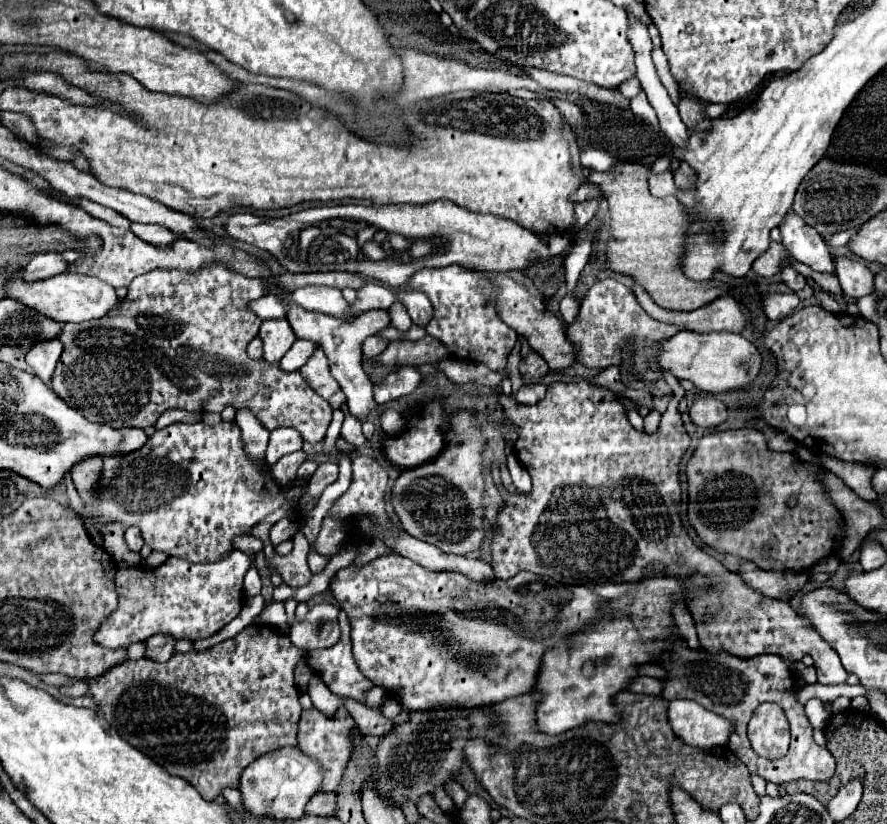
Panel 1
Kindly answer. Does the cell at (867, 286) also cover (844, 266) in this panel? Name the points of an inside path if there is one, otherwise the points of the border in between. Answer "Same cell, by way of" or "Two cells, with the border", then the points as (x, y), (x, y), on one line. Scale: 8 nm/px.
Same cell, by way of (867, 284)

